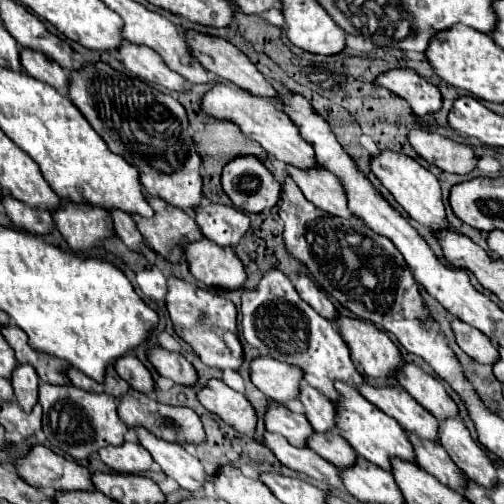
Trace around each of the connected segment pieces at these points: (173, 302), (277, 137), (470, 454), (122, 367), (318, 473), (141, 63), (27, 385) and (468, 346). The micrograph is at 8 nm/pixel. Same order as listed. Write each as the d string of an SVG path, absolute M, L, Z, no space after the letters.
M169 276L165 306L177 336L183 338L207 366L231 370L241 368L243 348L237 336L237 308L231 300L203 290L195 282L185 282L181 278Z
M217 82L217 84L213 84L211 92L207 92L207 96L203 98L203 110L207 114L213 114L215 118L233 120L233 124L237 124L241 128L241 132L245 132L249 138L259 142L271 156L275 156L277 160L281 160L289 166L295 166L301 170L321 168L321 164L315 158L313 146L301 136L301 132L297 130L293 120L281 108L269 104L269 100L257 100L257 96L249 96L249 94L241 92L239 88L233 88L233 84Z
M447 418L439 422L439 444L471 480L477 480L479 484L493 484L497 480L495 464L471 438L469 430L461 420Z
M127 354L127 356L121 356L119 360L113 362L113 366L117 368L117 374L129 382L129 386L133 390L139 390L143 394L147 392L153 392L153 378L149 374L149 370L137 360L135 354Z
M273 432L263 434L263 446L269 448L283 466L303 472L303 474L307 474L315 480L321 480L333 488L343 486L341 478L339 478L339 468L329 464L327 460L317 456L309 448L295 448L281 434L273 434Z
M125 44L123 48L117 50L119 60L125 64L129 72L139 76L145 82L165 86L171 92L189 92L189 86L185 78L177 72L173 72L163 58L153 52L151 48L145 46L135 46L135 44Z
M17 364L15 370L11 372L11 386L15 392L17 404L25 412L29 412L29 408L33 408L33 404L37 404L39 378L37 378L35 368L31 364Z
M459 318L451 320L451 328L455 332L459 348L465 354L469 354L475 362L489 364L489 366L497 362L497 348L491 344L489 338L483 336L483 332L479 332L477 328L461 322Z

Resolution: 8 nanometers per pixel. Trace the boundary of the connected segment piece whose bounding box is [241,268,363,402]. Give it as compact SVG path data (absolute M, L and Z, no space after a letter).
M269 268L255 288L241 294L241 332L249 344L267 352L267 356L293 364L303 370L305 380L325 394L329 400L337 400L333 382L361 384L361 374L355 370L349 348L341 340L335 326L319 316L293 288L293 282L277 268Z

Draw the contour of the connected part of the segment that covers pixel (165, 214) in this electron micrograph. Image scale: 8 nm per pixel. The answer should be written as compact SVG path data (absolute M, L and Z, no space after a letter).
M145 196L149 206L153 208L153 218L143 218L139 214L133 214L133 220L147 240L147 244L161 254L169 262L179 262L183 258L181 246L183 242L193 242L203 238L193 216L185 210L167 204L161 198Z

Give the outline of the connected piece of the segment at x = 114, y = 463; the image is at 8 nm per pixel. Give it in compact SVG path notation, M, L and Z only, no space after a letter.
M123 442L121 446L107 446L99 450L99 456L103 464L107 464L111 470L121 472L121 474L139 474L151 468L153 458L141 444L133 442Z

